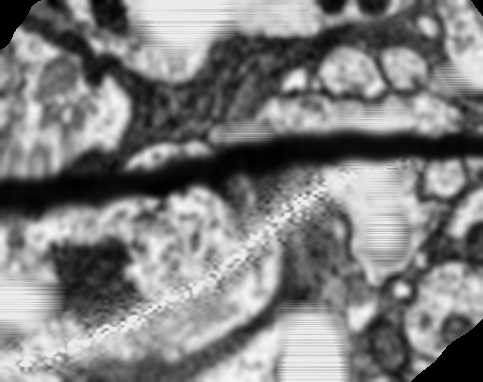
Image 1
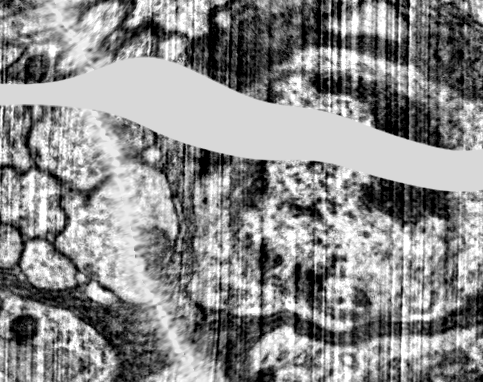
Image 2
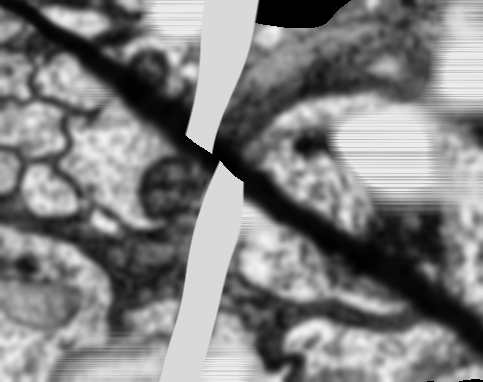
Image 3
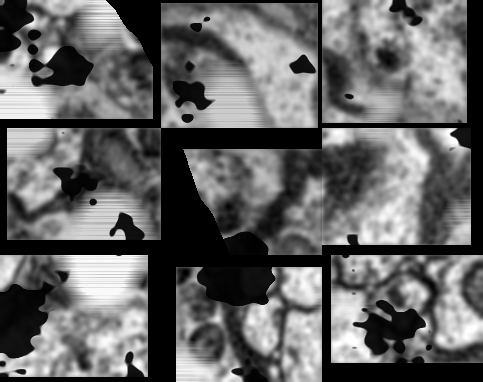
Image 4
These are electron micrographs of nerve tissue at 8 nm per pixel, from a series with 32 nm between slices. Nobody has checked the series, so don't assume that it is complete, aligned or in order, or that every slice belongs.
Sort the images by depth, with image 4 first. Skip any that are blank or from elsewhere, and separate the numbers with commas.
4, 1, 2, 3

